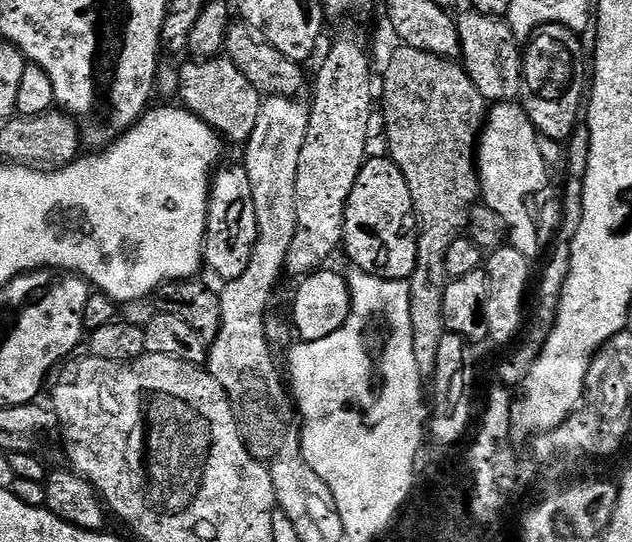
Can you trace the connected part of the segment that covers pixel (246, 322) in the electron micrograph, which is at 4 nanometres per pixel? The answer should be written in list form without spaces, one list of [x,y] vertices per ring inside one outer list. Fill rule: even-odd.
[[[264,97],[260,101],[257,128],[253,128],[253,136],[249,136],[245,143],[245,165],[249,184],[253,184],[253,208],[257,212],[259,239],[253,248],[249,268],[245,268],[237,280],[227,283],[225,292],[219,295],[220,332],[209,346],[211,375],[217,384],[221,384],[221,388],[225,388],[247,450],[264,464],[270,463],[277,448],[281,448],[281,440],[289,432],[289,394],[284,379],[283,382],[279,379],[279,370],[271,355],[273,346],[267,336],[267,305],[271,302],[271,293],[279,277],[284,277],[289,244],[293,244],[297,224],[297,160],[301,160],[301,144],[305,144],[305,132],[309,128],[311,115],[310,105],[306,101],[299,101],[303,100],[298,97]]]

